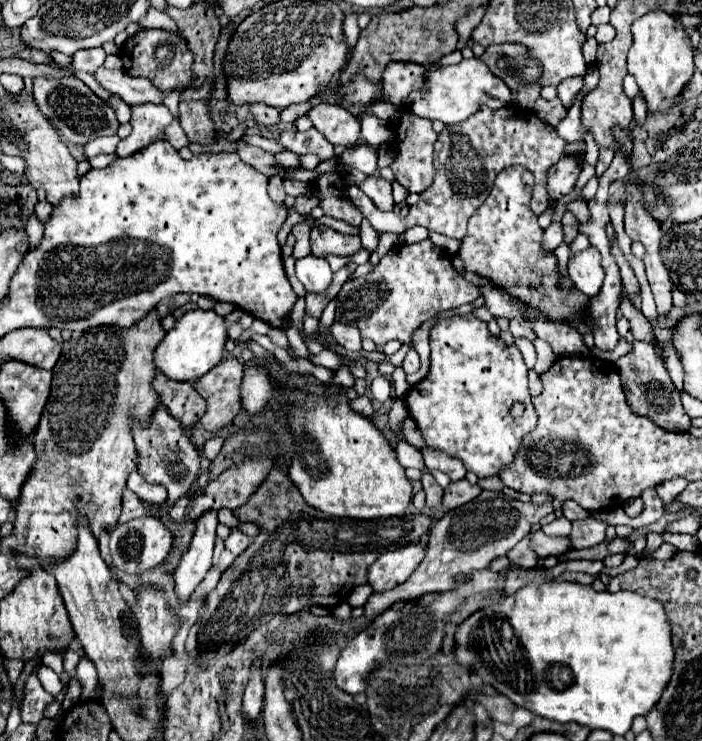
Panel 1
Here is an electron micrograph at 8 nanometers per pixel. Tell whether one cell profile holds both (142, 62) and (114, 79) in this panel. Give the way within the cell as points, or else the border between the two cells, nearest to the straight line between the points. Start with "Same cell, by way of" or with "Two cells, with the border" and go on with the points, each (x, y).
Two cells, with the border (123, 69), (131, 76), (149, 79), (154, 84), (154, 87), (160, 88), (166, 93)

